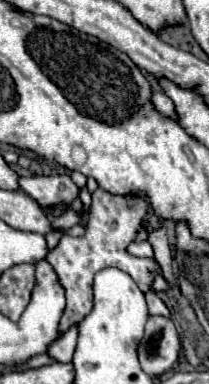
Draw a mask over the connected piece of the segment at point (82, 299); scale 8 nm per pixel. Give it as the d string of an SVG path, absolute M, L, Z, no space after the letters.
M96 190L92 194L92 206L90 206L90 222L86 226L86 234L80 238L72 238L64 234L54 250L46 256L46 260L52 264L56 270L62 286L66 288L66 310L60 320L60 330L66 332L72 324L82 322L86 314L92 310L92 278L98 270L114 266L130 274L130 278L138 284L142 292L148 292L152 288L152 278L154 274L160 272L160 266L154 258L136 258L126 252L126 246L134 240L134 236L140 230L142 218L146 214L148 206L142 198L136 196L114 196L104 190Z

